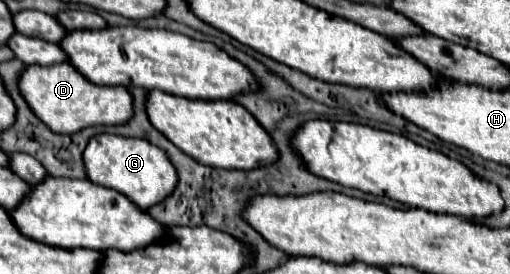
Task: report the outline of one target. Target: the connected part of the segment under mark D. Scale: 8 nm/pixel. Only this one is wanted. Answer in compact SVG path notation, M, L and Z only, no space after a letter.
M69 63L59 65L29 65L19 75L17 87L21 97L29 103L31 111L51 129L61 135L71 135L91 125L121 125L131 119L133 105L125 87L93 85L81 77Z

